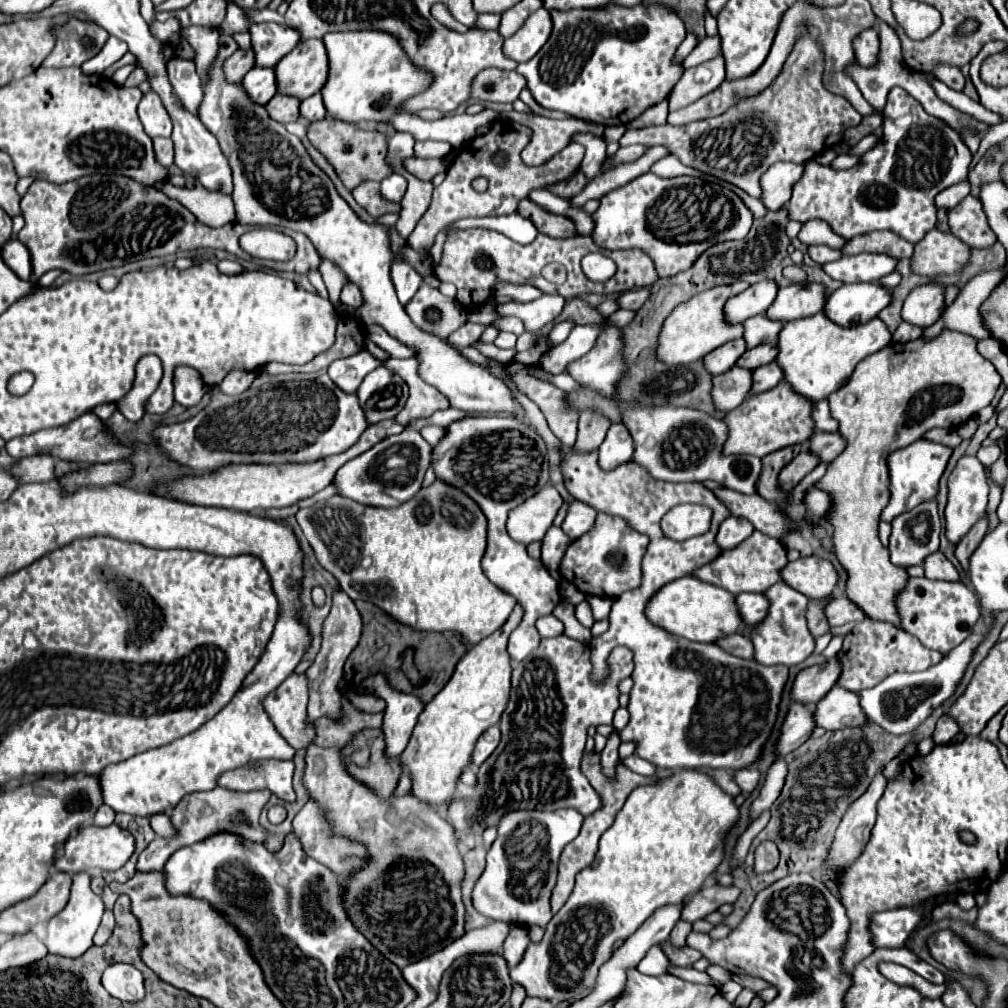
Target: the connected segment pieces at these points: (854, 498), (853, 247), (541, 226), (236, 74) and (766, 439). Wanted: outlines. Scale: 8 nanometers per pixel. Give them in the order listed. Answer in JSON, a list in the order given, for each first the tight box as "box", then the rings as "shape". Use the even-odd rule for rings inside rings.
[{"box":[816,329,1000,625],"shape":[[[944,329],[940,337],[932,341],[916,339],[910,343],[890,343],[886,349],[874,353],[874,357],[866,357],[866,361],[858,363],[850,381],[828,397],[830,413],[838,421],[838,433],[846,441],[846,449],[828,465],[826,475],[816,483],[818,489],[824,489],[830,497],[830,511],[824,521],[834,529],[834,549],[840,565],[848,573],[846,579],[846,595],[870,617],[880,621],[890,621],[900,625],[898,611],[894,607],[894,595],[904,589],[908,573],[902,567],[896,567],[888,559],[888,549],[882,547],[878,539],[878,521],[882,509],[888,505],[888,455],[896,449],[910,445],[920,439],[926,431],[934,427],[960,427],[964,421],[974,417],[982,407],[990,405],[1000,385],[1000,375],[996,367],[984,359],[976,349],[976,339],[966,333],[956,333]],[[848,395],[854,395],[856,401],[850,405],[846,401]]]},{"box":[842,231,914,259],"shape":[[[874,231],[866,233],[862,237],[854,237],[848,241],[848,245],[842,249],[846,255],[858,255],[858,253],[886,253],[894,259],[910,257],[914,251],[914,245],[908,241],[902,241],[898,235],[890,231]]]},{"box":[518,199,578,239],"shape":[[[522,199],[518,205],[518,213],[526,219],[530,219],[536,229],[548,237],[556,237],[556,239],[566,239],[566,237],[576,237],[578,231],[574,229],[574,221],[570,221],[568,217],[562,215],[554,215],[538,205],[534,205],[528,199]]]},{"box":[222,49,254,83],"shape":[[[238,49],[234,55],[230,55],[224,65],[222,65],[222,71],[224,71],[224,77],[230,81],[230,83],[240,83],[242,77],[254,67],[254,53],[252,51],[242,51]]]},{"box":[722,381,814,457],"shape":[[[786,381],[778,383],[770,391],[764,391],[758,395],[748,395],[740,407],[728,411],[726,417],[722,419],[728,427],[728,439],[724,441],[722,451],[726,455],[750,453],[750,455],[764,457],[786,445],[806,443],[814,431],[810,411],[812,411],[812,403],[806,401],[802,395],[794,393]]]}]

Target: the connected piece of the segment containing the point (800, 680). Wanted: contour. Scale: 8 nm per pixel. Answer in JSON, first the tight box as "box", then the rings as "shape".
{"box":[790,659,838,705],"shape":[[[830,659],[822,665],[802,669],[794,679],[790,699],[802,705],[816,705],[836,685],[838,673],[838,659]]]}

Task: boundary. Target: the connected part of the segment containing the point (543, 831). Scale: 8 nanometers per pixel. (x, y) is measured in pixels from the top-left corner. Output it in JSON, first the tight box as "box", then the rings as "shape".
{"box":[472,809,584,927],"shape":[[[520,809],[514,813],[504,813],[502,821],[498,823],[498,837],[486,857],[486,869],[472,891],[476,911],[506,923],[526,927],[536,923],[546,927],[546,923],[552,919],[550,893],[556,883],[558,857],[562,849],[580,833],[582,821],[584,817],[574,809]]]}

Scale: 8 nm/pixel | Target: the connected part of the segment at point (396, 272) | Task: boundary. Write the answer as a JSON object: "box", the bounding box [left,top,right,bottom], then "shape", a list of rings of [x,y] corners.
{"box":[392,263,422,305],"shape":[[[394,263],[392,265],[392,281],[394,281],[400,303],[406,305],[414,297],[414,293],[418,291],[418,287],[422,283],[422,277],[410,265]]]}

